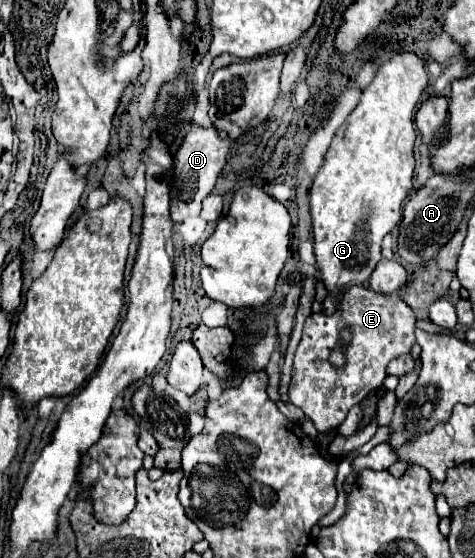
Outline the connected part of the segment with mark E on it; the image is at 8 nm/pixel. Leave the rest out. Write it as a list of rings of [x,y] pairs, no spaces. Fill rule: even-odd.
[[[352,286],[340,304],[340,310],[326,316],[322,312],[306,318],[302,340],[294,356],[294,372],[290,382],[290,402],[304,410],[318,432],[336,428],[354,404],[360,404],[370,392],[378,390],[386,378],[386,364],[410,352],[414,346],[416,316],[414,310],[398,296],[376,294],[364,286]],[[350,330],[352,338],[346,344],[346,364],[336,368],[330,362],[332,348],[340,342],[340,332]]]

